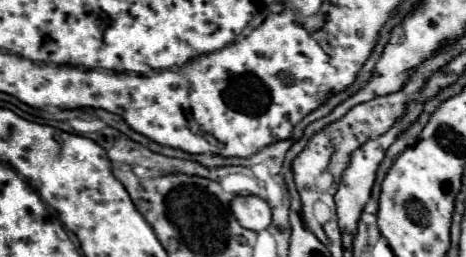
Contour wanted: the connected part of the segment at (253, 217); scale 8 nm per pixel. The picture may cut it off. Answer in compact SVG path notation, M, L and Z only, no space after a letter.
M255 195L235 197L233 203L231 203L231 209L233 209L237 221L245 229L263 231L271 223L271 209L269 209L269 205L263 199L255 197Z

